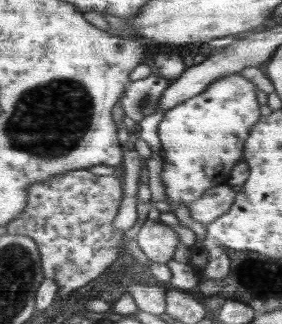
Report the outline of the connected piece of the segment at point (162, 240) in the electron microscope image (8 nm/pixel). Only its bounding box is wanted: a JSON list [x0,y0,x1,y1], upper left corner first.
[135,219,179,264]

